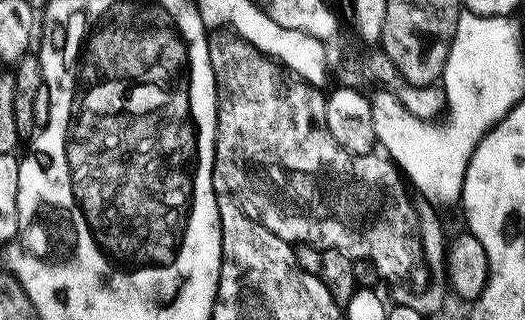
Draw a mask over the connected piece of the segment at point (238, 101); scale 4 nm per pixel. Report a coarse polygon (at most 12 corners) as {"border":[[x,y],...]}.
{"border":[[233,34],[209,42],[213,186],[292,245],[429,287],[390,159]]}

